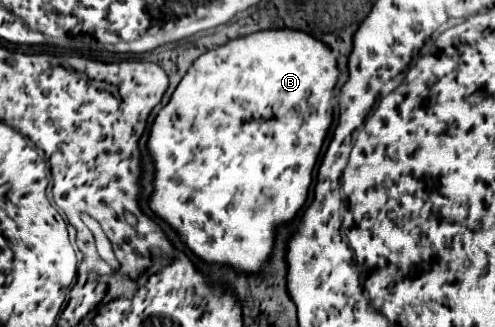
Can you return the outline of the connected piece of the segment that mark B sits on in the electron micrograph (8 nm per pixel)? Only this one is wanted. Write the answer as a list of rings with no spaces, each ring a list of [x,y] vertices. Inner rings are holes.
[[[294,28],[258,30],[258,32],[234,38],[222,46],[216,46],[216,48],[204,52],[200,58],[196,58],[196,62],[192,62],[192,66],[184,74],[184,80],[180,80],[180,84],[176,86],[170,102],[154,118],[154,124],[152,124],[152,130],[148,136],[148,144],[146,144],[150,156],[152,156],[152,162],[154,162],[154,170],[156,170],[154,188],[152,188],[152,194],[148,200],[150,210],[158,218],[168,222],[176,230],[180,240],[200,260],[210,262],[210,264],[230,266],[236,274],[256,274],[256,270],[260,270],[260,266],[264,266],[264,262],[268,262],[268,258],[272,256],[272,246],[276,240],[278,226],[292,222],[308,198],[312,170],[316,166],[320,148],[322,148],[328,128],[332,124],[332,114],[334,114],[332,112],[334,110],[332,96],[334,96],[336,84],[338,84],[338,78],[340,78],[340,72],[338,72],[338,62],[336,62],[336,56],[332,54],[332,48],[326,42],[316,40],[308,32],[294,30]]]

